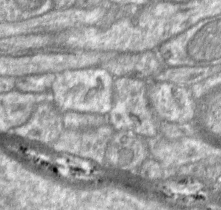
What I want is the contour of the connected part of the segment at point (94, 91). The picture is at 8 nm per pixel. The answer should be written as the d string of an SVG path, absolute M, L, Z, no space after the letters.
M102 67L63 71L51 86L53 104L62 115L74 111L106 116L113 106L114 81Z

